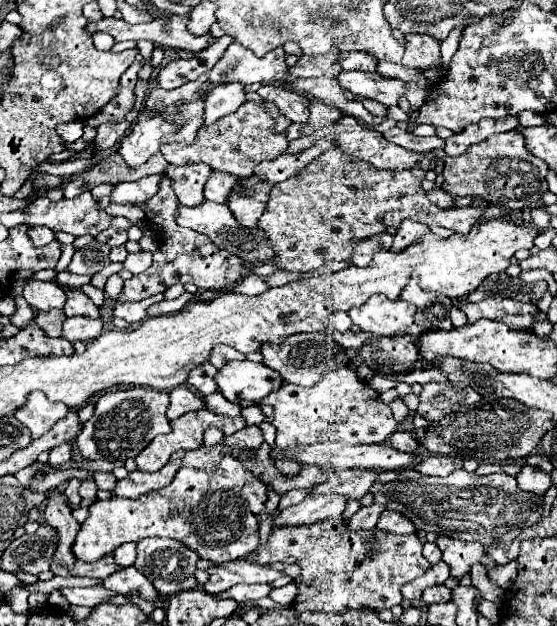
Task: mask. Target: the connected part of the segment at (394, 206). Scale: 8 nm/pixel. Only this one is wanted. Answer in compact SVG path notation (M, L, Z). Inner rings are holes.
M338 149L322 153L296 177L272 187L258 227L270 237L270 247L276 253L274 263L284 271L316 271L330 261L350 259L354 249L354 245L348 245L350 241L384 233L388 227L398 229L402 219L414 219L428 227L440 225L456 233L470 231L488 203L476 199L472 207L464 209L438 209L432 205L421 184L426 172L435 166L435 159L424 157L414 169L382 171L370 165L354 167ZM322 195L328 199L322 199Z

